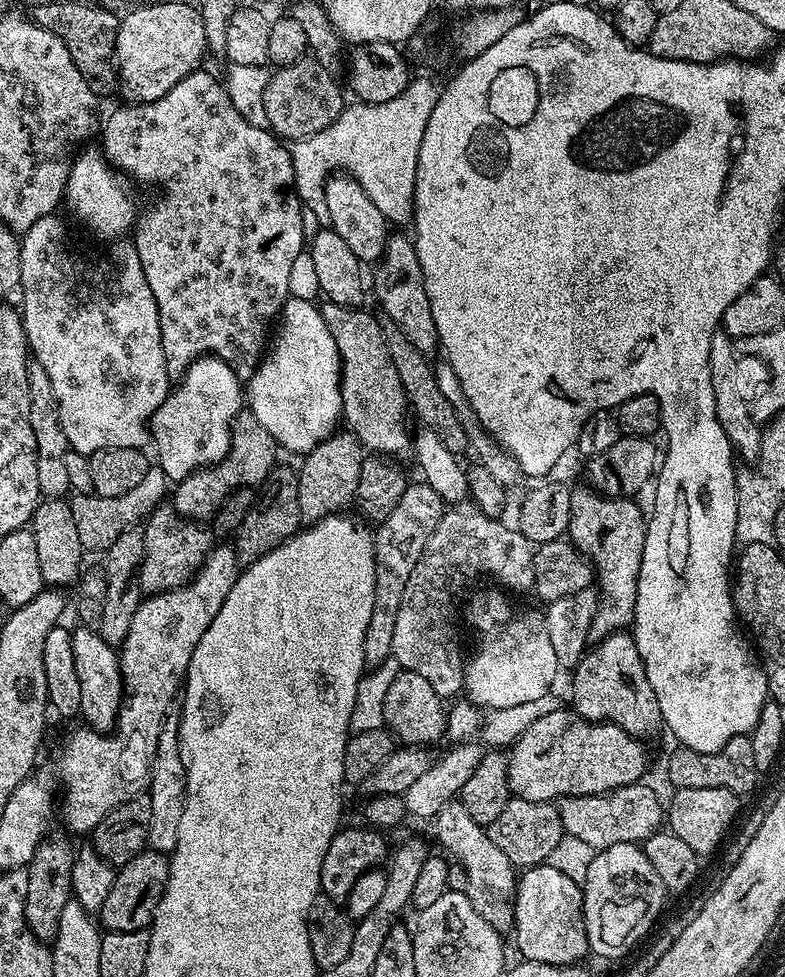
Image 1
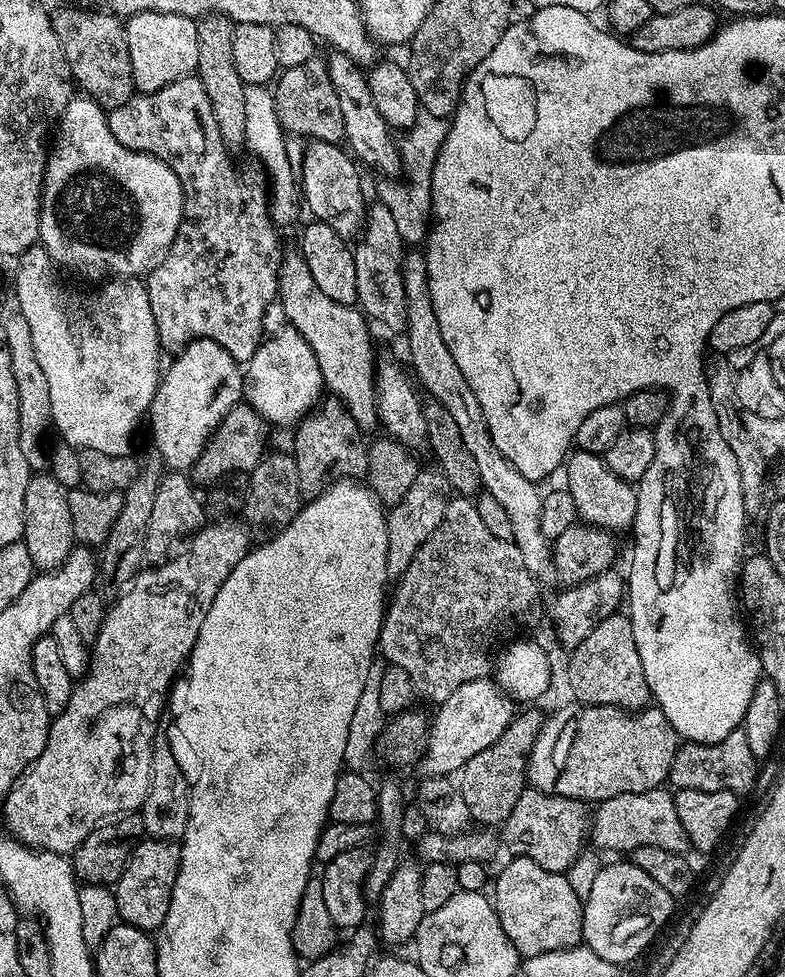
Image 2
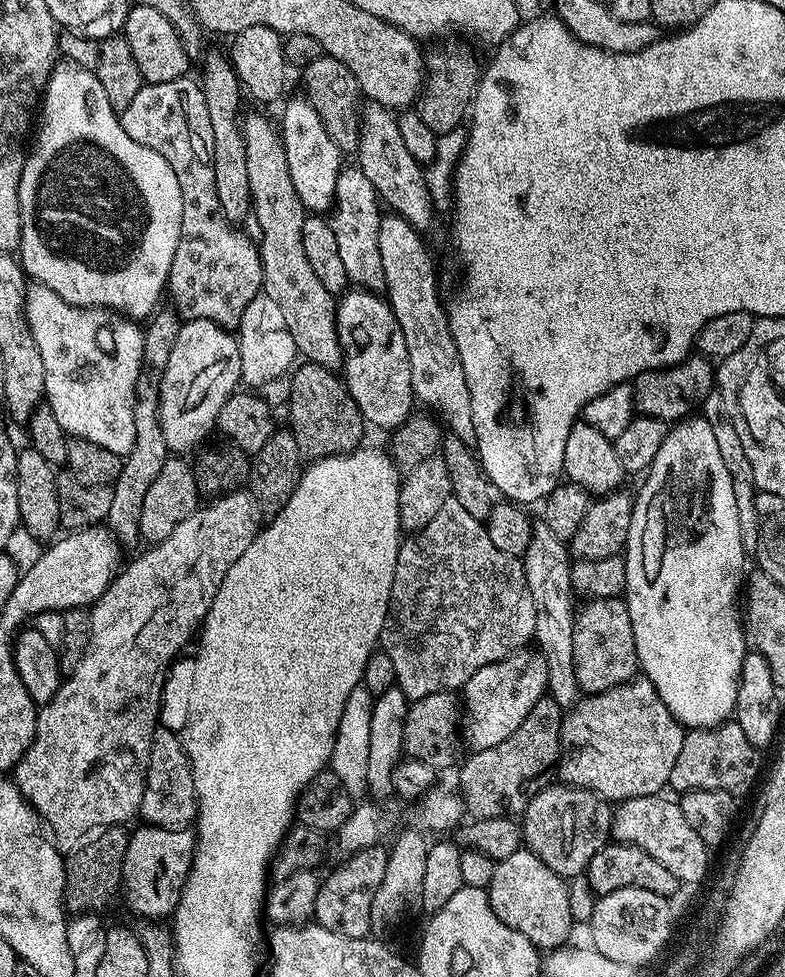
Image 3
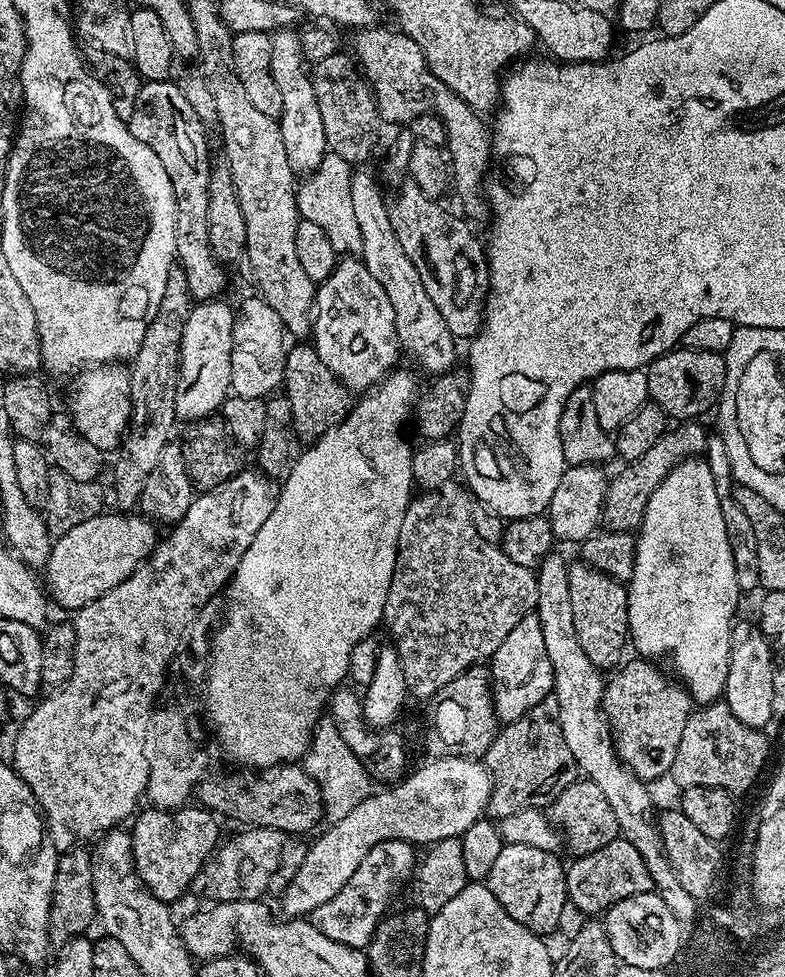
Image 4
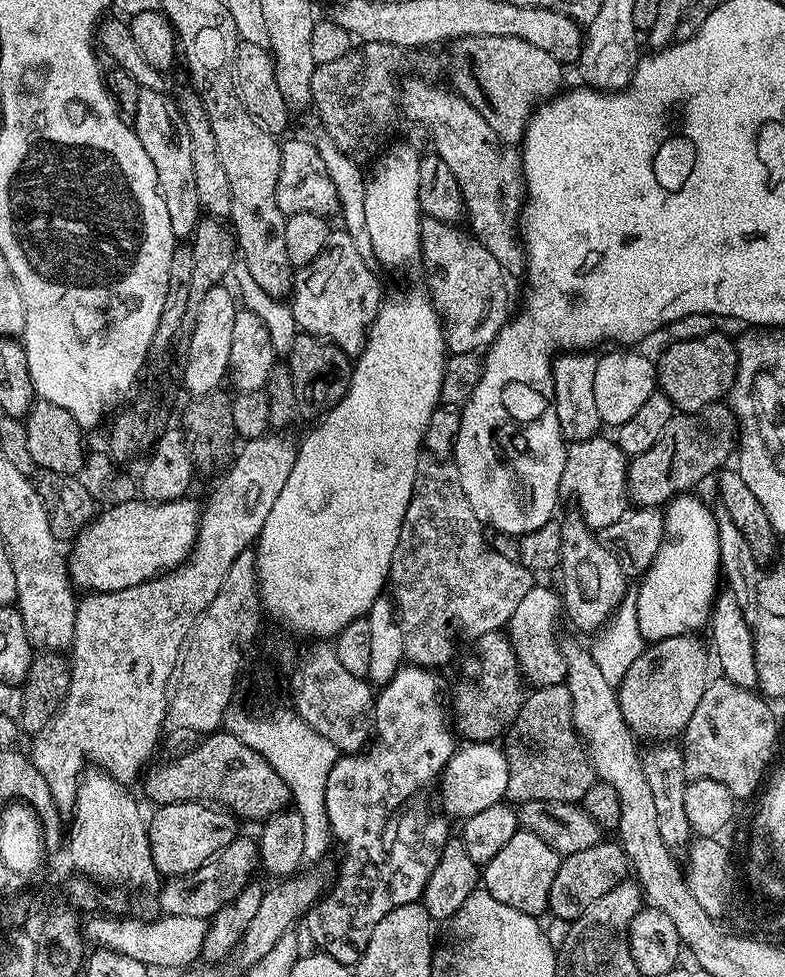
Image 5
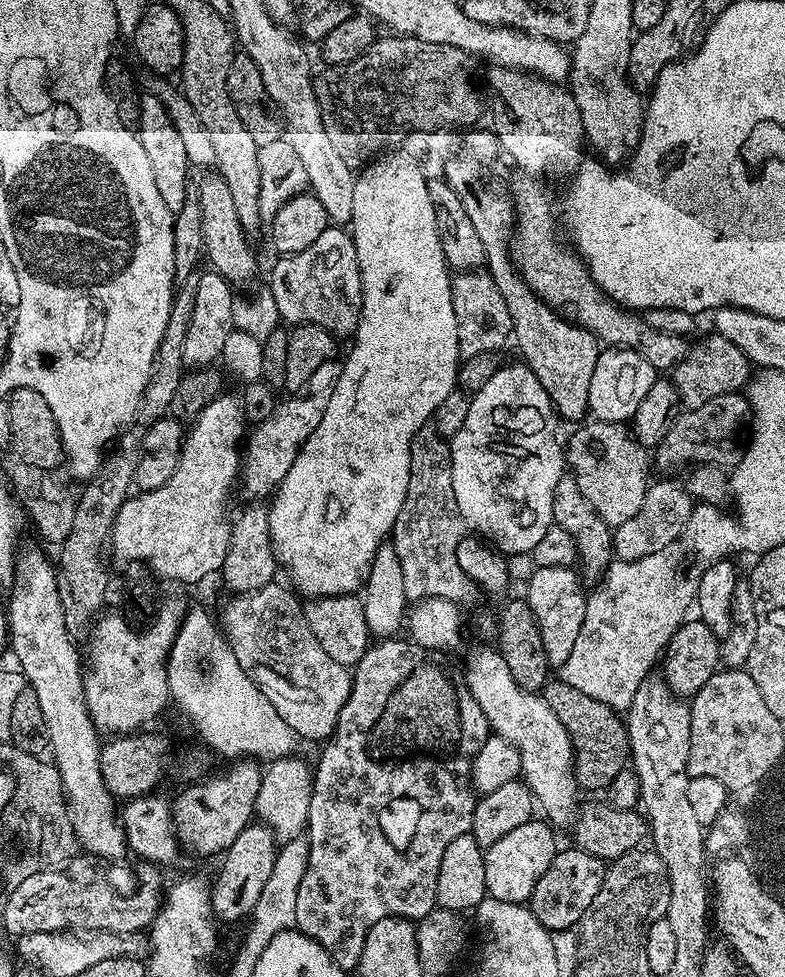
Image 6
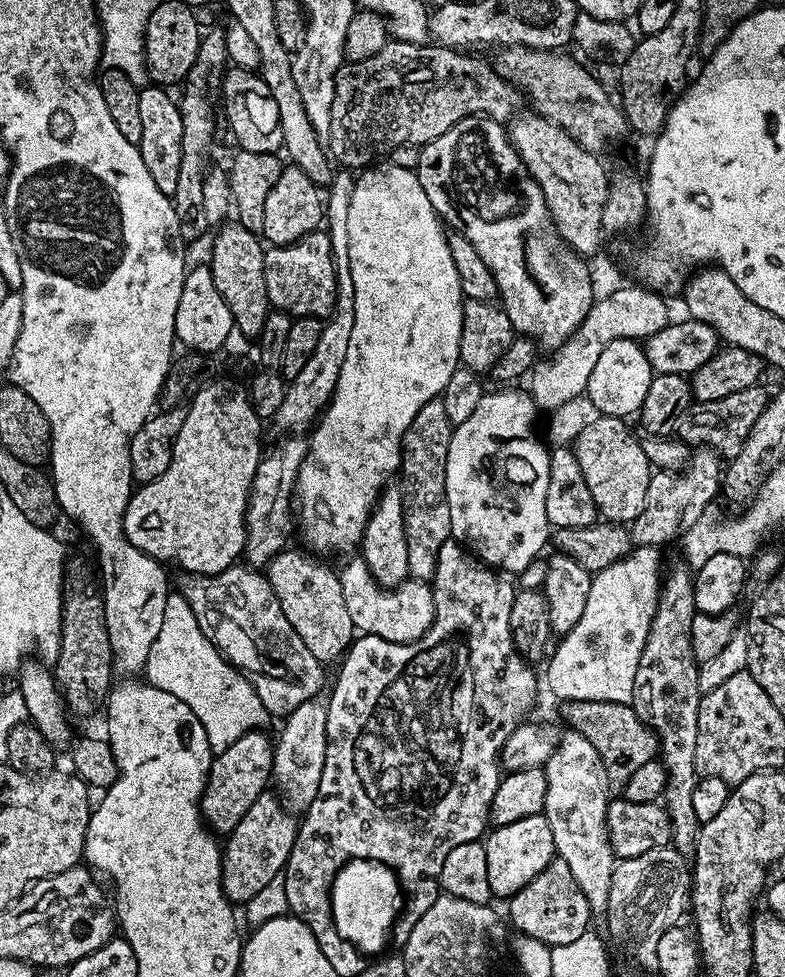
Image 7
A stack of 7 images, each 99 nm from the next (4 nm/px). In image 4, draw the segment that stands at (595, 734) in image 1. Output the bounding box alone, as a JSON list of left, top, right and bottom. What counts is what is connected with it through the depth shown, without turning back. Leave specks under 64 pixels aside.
[604,659,694,782]

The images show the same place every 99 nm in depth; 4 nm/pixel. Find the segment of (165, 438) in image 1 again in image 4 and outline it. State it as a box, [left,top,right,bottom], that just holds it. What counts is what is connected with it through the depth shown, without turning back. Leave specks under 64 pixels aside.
[176,299,236,422]

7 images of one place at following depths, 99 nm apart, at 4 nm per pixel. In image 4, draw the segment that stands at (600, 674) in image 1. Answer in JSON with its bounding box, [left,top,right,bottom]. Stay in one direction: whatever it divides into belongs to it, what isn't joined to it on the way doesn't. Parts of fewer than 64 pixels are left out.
[568,562,630,669]

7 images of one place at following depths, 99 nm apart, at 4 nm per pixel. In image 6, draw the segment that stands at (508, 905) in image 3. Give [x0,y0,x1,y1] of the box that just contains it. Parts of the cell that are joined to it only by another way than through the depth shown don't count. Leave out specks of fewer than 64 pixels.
[484,819,558,905]

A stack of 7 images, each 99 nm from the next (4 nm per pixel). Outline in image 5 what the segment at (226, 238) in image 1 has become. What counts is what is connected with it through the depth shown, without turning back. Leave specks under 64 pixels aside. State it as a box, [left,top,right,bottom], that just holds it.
[134,88,202,238]

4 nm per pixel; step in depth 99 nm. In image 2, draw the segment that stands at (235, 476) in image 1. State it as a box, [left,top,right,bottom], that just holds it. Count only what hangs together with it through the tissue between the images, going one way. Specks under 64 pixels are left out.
[190,402,270,486]

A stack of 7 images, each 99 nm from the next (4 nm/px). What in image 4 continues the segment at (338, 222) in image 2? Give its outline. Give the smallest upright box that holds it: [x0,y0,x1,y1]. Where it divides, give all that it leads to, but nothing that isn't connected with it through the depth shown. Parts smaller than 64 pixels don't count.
[270,30,329,174]

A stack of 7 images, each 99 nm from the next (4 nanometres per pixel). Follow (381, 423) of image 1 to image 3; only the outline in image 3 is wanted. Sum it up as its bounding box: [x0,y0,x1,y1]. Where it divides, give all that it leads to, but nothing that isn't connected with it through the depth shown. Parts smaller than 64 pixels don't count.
[242,112,342,369]

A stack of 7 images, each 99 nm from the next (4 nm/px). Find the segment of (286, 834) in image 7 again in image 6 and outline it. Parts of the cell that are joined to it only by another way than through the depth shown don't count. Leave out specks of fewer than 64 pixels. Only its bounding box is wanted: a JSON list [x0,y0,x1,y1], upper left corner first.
[211,822,278,925]

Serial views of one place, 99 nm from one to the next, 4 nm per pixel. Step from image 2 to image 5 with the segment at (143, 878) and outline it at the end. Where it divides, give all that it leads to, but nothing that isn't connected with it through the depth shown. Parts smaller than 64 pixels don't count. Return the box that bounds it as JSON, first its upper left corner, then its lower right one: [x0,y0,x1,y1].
[147,800,238,878]

